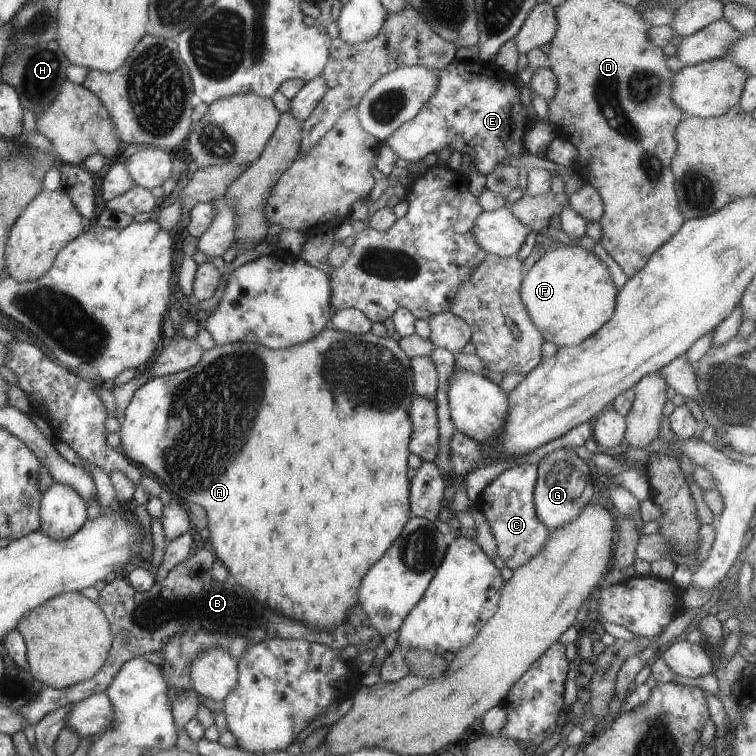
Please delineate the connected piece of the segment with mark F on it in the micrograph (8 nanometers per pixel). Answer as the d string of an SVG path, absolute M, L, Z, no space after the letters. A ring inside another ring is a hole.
M571 242L565 246L541 255L532 267L523 274L520 282L520 299L531 322L538 328L544 342L553 343L557 348L579 344L600 326L603 326L615 306L617 288L611 281L607 266L593 252L589 252L587 242Z

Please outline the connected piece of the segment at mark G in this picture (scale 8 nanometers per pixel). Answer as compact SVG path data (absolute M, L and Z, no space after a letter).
M559 448L545 454L536 464L537 476L534 486L534 509L540 523L549 530L572 521L579 516L583 507L597 499L593 478L585 461L573 448Z

